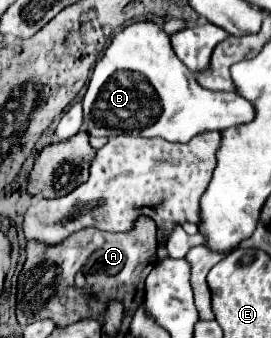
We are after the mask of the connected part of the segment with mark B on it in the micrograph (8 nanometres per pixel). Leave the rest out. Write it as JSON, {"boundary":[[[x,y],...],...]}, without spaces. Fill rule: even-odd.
{"boundary":[[[135,22],[123,28],[101,60],[83,96],[83,126],[91,136],[113,138],[121,134],[163,138],[169,142],[189,142],[207,130],[225,130],[229,126],[251,122],[253,106],[235,92],[213,92],[199,86],[195,74],[175,56],[169,36],[153,22]]]}

